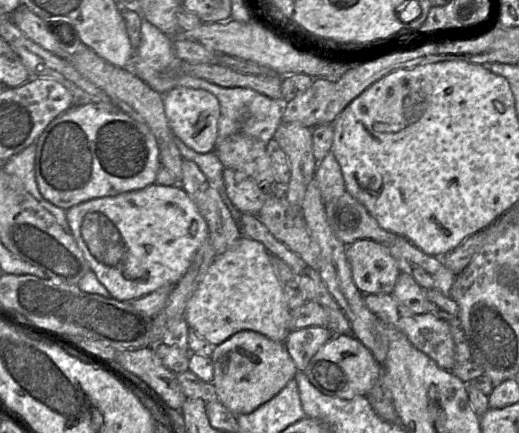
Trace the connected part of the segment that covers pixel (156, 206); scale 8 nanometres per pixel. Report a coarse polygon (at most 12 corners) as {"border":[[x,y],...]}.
{"border":[[180,185],[66,210],[111,297],[185,274],[209,237]]}

